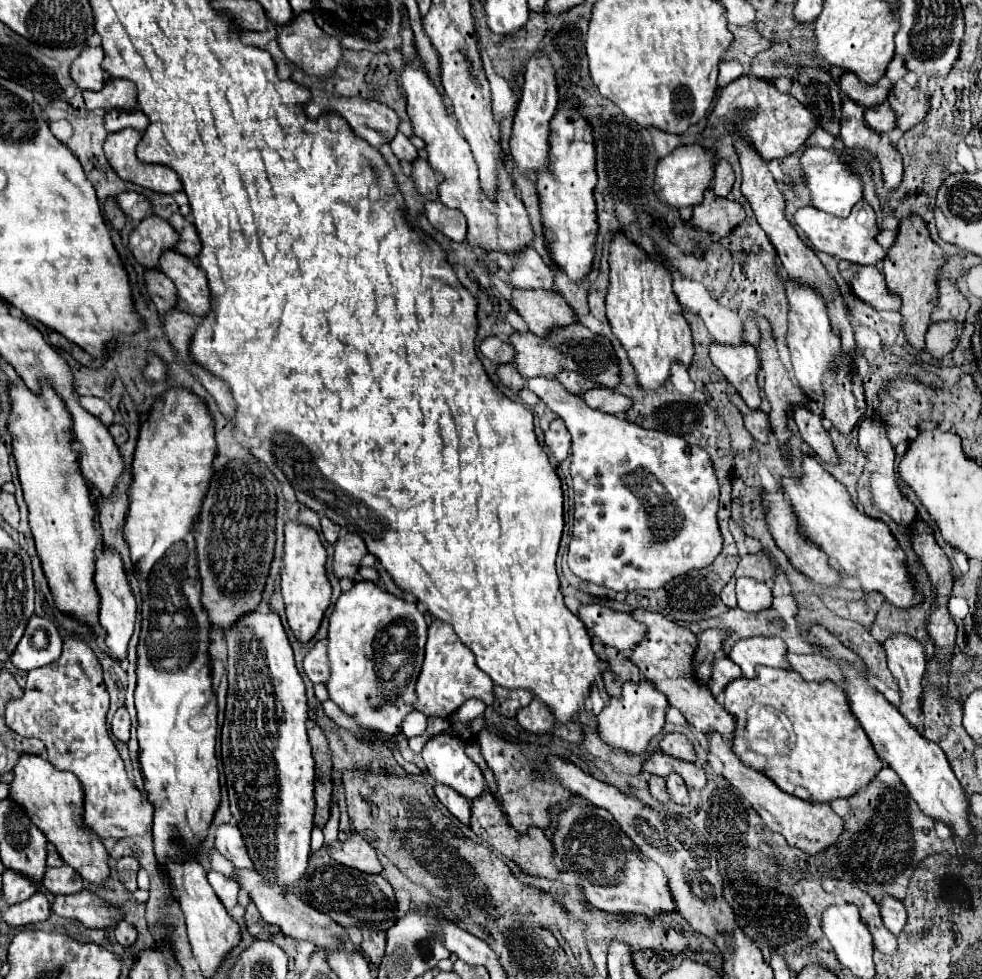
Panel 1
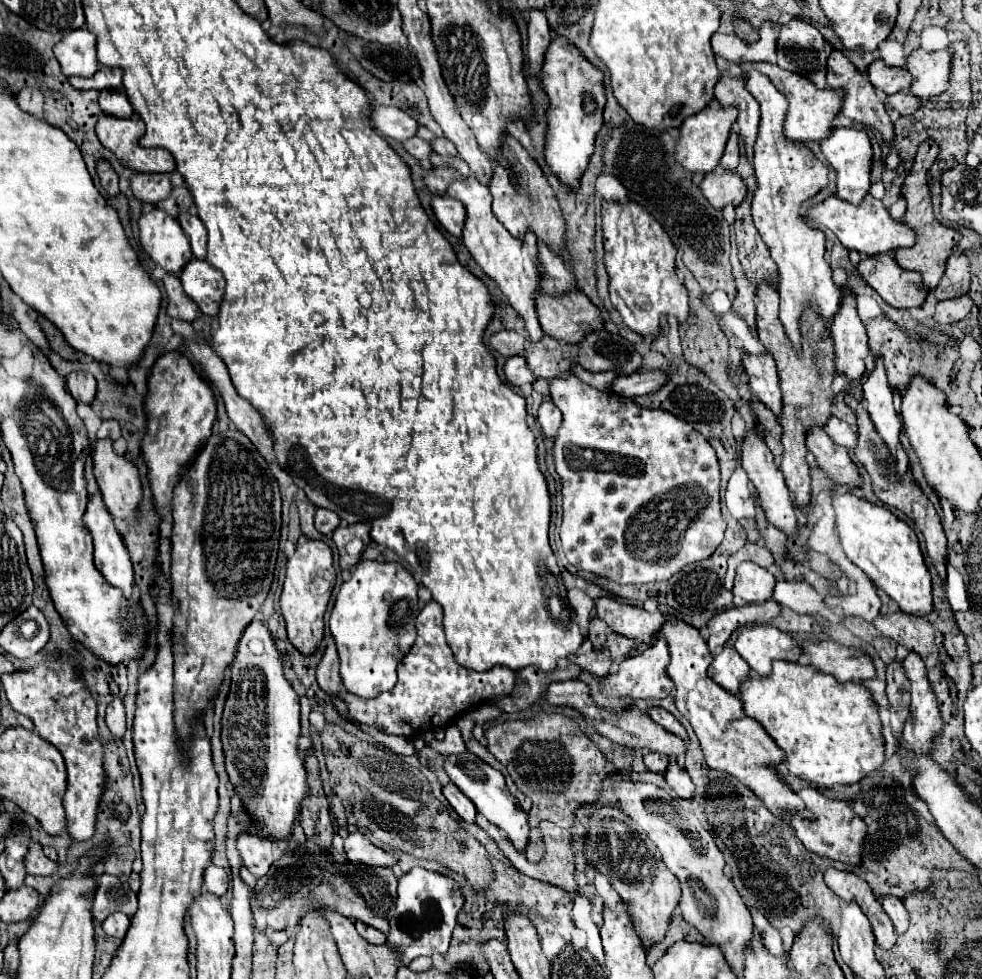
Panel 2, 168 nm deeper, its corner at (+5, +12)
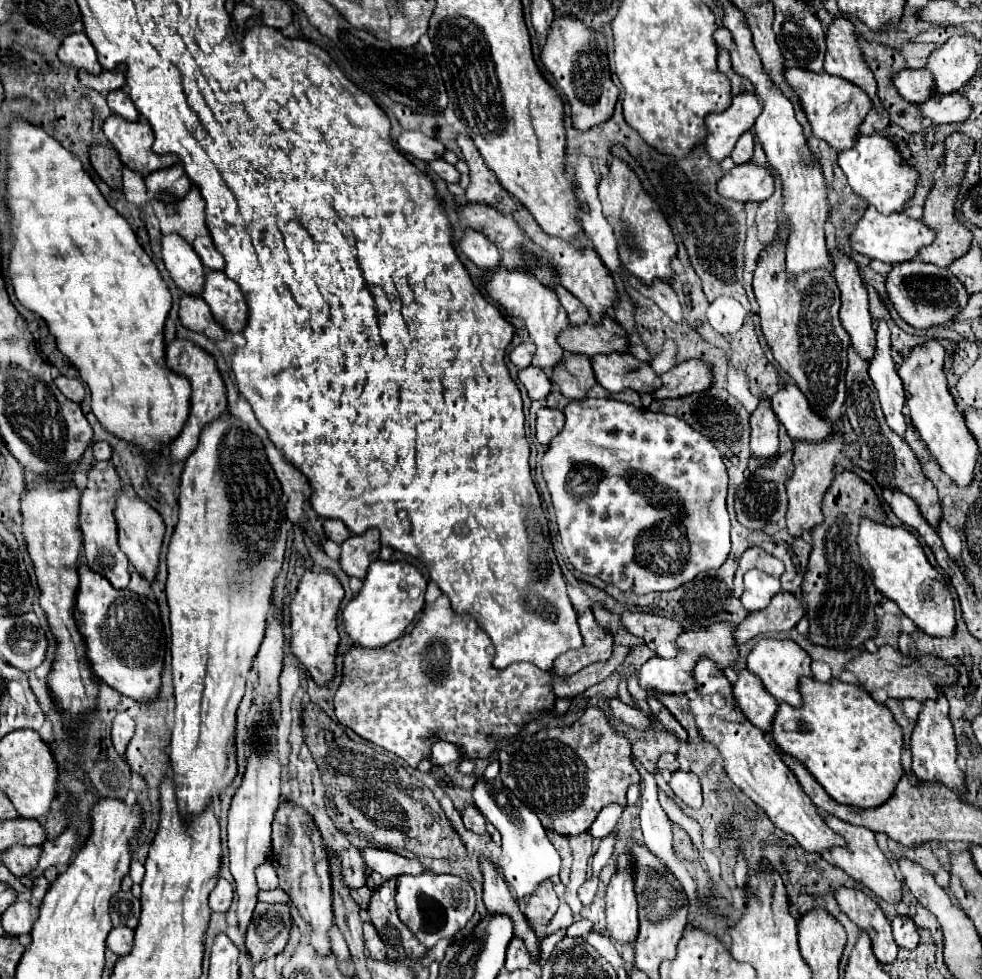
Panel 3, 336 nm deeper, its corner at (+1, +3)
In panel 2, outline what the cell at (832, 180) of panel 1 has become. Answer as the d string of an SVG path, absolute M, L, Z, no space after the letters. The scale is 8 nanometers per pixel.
M833 129L831 137L821 141L821 153L837 171L837 197L859 205L871 189L873 149L869 135L863 129Z

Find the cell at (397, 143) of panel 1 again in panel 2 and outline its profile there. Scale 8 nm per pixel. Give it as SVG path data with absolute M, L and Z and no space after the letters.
M411 137L411 139L403 141L403 147L405 147L415 159L419 159L419 161L429 159L431 153L433 153L433 147L431 147L429 143L425 143L423 139L419 139L419 137Z

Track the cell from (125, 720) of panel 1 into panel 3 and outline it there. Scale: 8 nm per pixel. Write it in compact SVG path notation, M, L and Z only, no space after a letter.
M119 712L115 718L113 718L113 730L111 730L111 740L113 740L113 746L119 754L125 754L125 748L131 740L135 732L135 722L133 718L127 714L127 712Z

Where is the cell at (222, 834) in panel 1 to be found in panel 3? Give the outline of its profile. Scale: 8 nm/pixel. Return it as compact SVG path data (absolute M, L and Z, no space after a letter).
M265 862L265 864L257 866L255 876L257 876L257 884L259 884L261 890L277 888L277 874L275 874L275 868L273 868L271 862Z

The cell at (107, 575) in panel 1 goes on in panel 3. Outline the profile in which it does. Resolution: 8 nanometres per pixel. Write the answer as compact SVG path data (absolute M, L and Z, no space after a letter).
M97 462L87 480L87 488L81 494L81 534L83 534L83 554L91 570L105 576L113 588L129 586L129 560L117 544L117 524L113 516L115 494L121 488L119 476L111 462Z

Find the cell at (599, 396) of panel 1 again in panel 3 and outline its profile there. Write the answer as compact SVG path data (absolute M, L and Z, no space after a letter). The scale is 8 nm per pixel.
M687 360L661 374L661 388L653 390L651 396L655 400L665 398L681 398L693 392L703 392L703 388L711 386L711 366L701 360Z

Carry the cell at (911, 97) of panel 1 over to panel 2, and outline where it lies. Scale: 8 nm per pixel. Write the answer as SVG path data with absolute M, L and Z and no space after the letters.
M949 47L931 53L915 49L907 57L907 69L913 75L913 85L909 91L921 99L941 95L949 87L951 59L953 49Z

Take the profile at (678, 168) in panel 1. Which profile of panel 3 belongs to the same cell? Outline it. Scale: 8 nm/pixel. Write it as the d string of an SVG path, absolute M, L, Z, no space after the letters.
M741 94L733 98L733 104L725 112L709 114L705 118L707 136L703 140L709 158L715 162L727 158L733 152L737 138L753 126L759 112L761 112L759 98Z

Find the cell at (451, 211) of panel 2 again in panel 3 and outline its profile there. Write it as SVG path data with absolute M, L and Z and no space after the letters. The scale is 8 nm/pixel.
M465 228L463 236L459 240L459 248L481 270L491 270L491 268L499 266L499 262L501 262L499 248L483 232L479 232L479 230Z

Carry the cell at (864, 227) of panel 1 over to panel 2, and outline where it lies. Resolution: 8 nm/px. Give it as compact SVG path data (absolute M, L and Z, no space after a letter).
M867 195L861 205L853 205L853 203L841 201L837 197L829 197L825 203L819 203L817 207L813 207L809 211L809 221L815 227L833 231L847 249L855 249L855 251L867 253L867 255L887 253L887 251L895 251L901 247L911 247L915 243L915 229L903 221L893 219L889 215L887 207L883 205L883 201L879 201L871 195Z

